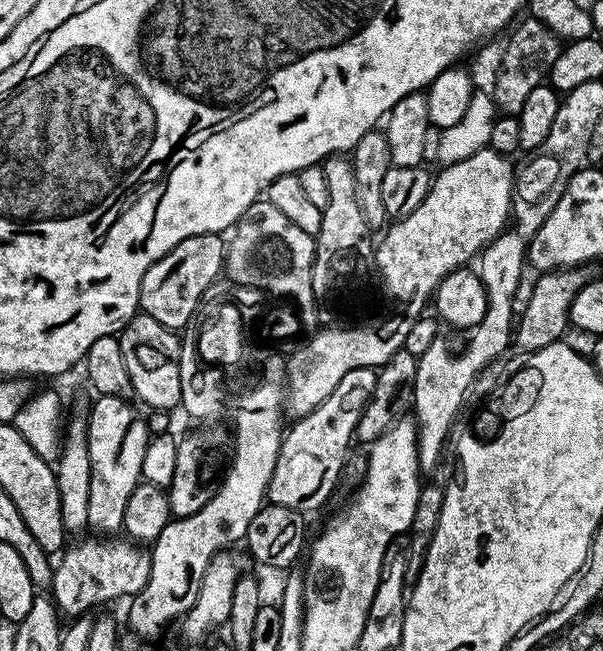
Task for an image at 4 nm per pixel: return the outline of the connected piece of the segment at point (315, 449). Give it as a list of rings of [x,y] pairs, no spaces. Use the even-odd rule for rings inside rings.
[[[375,368],[350,370],[350,374],[345,374],[342,382],[334,386],[326,402],[310,410],[310,414],[299,417],[293,423],[296,425],[283,433],[278,462],[270,478],[267,503],[290,506],[290,510],[311,514],[331,498],[340,480],[348,447],[354,444],[358,418],[362,418],[362,410],[376,385],[376,373]]]

